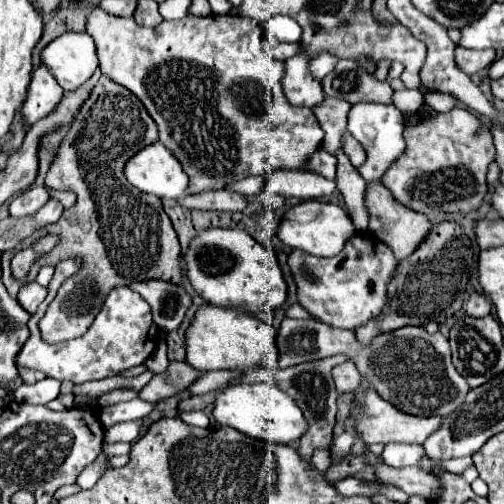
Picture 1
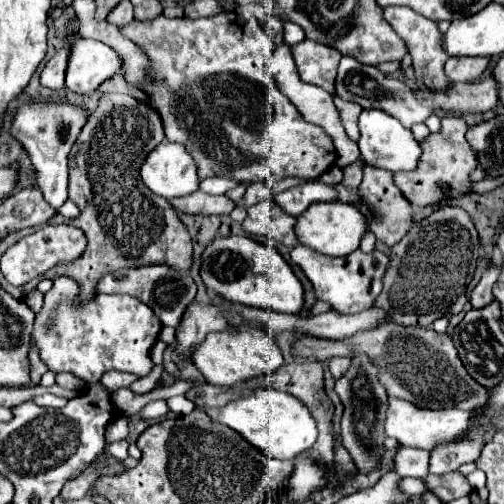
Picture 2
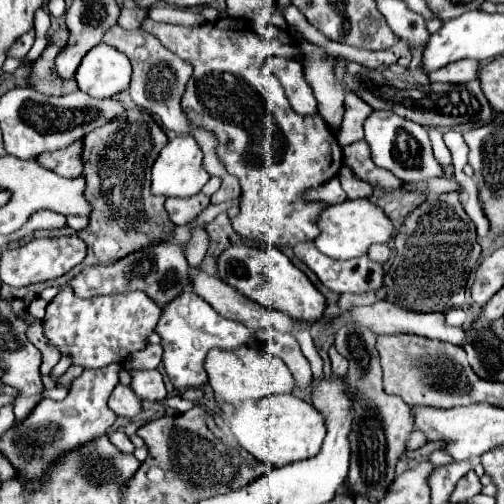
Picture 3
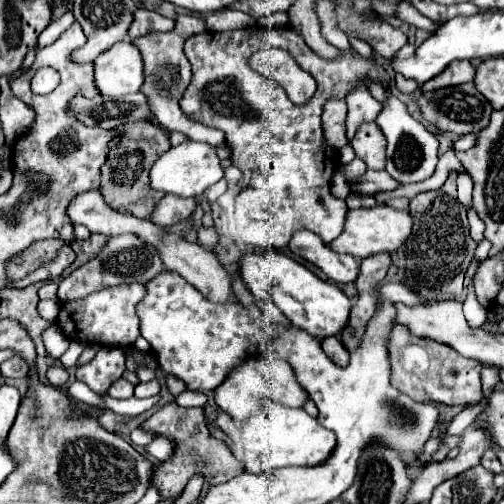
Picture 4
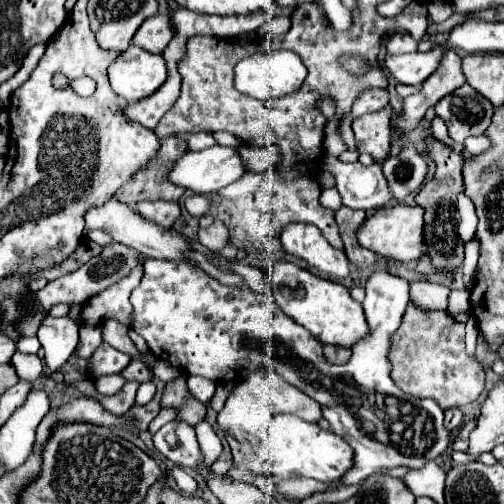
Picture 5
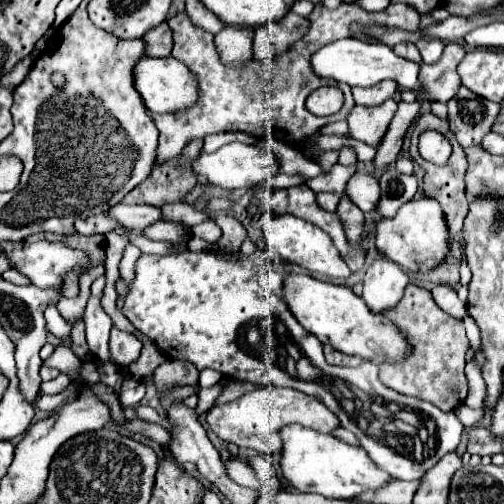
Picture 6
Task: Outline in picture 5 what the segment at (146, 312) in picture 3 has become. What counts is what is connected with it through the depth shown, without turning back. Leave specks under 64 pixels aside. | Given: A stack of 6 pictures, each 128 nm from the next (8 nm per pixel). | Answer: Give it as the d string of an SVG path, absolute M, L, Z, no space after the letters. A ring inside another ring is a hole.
M136 264L128 276L120 278L116 284L92 296L82 312L84 322L102 324L108 318L116 318L122 324L130 326L130 314L132 314L130 294L140 282L140 276L142 276L142 264Z

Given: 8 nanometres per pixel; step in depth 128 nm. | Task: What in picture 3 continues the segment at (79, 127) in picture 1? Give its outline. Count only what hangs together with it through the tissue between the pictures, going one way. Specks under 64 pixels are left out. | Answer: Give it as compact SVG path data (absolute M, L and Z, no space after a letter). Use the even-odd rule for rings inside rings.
M128 110L122 118L116 118L110 124L92 130L84 138L84 178L88 184L88 200L92 200L92 216L86 230L78 232L78 236L86 242L88 254L82 260L82 264L66 272L62 278L52 280L52 286L66 284L72 276L76 276L82 268L90 264L110 264L112 260L120 260L136 248L144 248L144 244L152 244L152 240L160 240L160 236L168 236L170 220L164 212L164 196L154 196L150 192L150 168L156 162L160 150L166 146L166 142L168 138L164 130L144 110ZM196 228L196 232L192 232L192 240L188 242L188 248L186 248L186 260L190 266L200 266L206 250L210 246L210 236L204 228Z

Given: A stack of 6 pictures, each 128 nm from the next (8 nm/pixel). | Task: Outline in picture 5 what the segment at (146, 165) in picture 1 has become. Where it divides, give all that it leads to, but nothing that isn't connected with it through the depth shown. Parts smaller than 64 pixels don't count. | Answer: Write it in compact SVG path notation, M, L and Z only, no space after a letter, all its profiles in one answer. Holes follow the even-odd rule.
M212 146L200 152L186 152L172 168L170 180L178 186L184 186L186 190L192 190L196 194L216 194L220 188L236 182L246 172L246 164L242 162L242 156L236 148L228 146Z

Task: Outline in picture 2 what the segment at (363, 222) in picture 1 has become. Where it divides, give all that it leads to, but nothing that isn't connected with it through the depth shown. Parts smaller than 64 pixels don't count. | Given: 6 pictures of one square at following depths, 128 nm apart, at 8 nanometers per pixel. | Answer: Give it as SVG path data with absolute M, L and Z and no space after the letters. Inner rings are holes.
M284 44L275 49L274 58L272 58L272 62L268 64L268 72L276 78L280 92L298 108L298 112L302 114L302 118L304 118L306 122L318 124L318 126L332 138L332 142L334 142L334 146L336 146L336 154L338 154L336 166L344 168L344 166L348 166L350 162L356 162L356 160L360 158L358 144L352 142L352 140L346 136L344 126L342 126L342 120L340 120L340 114L338 114L338 110L336 110L334 102L332 102L332 96L328 96L328 92L324 92L322 88L312 84L304 84L304 82L300 80L294 59L288 50L288 45Z

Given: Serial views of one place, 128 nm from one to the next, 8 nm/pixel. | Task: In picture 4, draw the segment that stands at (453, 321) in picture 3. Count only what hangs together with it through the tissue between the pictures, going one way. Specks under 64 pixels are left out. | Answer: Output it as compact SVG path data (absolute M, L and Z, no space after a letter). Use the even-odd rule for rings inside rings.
M468 286L468 296L464 298L464 314L472 328L480 328L486 322L486 308L476 300L474 286Z

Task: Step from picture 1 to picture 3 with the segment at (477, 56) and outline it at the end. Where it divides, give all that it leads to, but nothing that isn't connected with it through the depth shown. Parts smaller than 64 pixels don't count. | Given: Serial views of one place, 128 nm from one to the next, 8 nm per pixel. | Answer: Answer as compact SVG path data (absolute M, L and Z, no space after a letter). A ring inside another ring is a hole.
M458 60L456 64L448 64L432 74L428 74L430 82L448 82L448 84L466 84L474 78L478 78L476 60Z

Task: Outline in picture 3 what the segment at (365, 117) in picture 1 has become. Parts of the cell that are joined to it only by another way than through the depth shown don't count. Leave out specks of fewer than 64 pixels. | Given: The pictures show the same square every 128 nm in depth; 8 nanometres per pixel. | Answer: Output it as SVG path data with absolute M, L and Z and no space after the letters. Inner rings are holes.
M374 110L366 124L366 142L372 150L372 160L376 166L390 170L402 182L416 182L416 180L430 180L430 178L444 178L444 170L440 168L438 160L432 154L432 144L428 138L428 130L408 118L398 116L392 110Z

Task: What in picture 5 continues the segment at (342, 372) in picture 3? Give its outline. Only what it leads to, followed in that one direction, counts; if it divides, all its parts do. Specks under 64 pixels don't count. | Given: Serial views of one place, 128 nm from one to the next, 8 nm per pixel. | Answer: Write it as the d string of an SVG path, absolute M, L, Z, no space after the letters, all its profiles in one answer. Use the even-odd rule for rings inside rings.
M324 346L324 356L332 364L346 364L352 356L350 348L336 348L336 346Z

